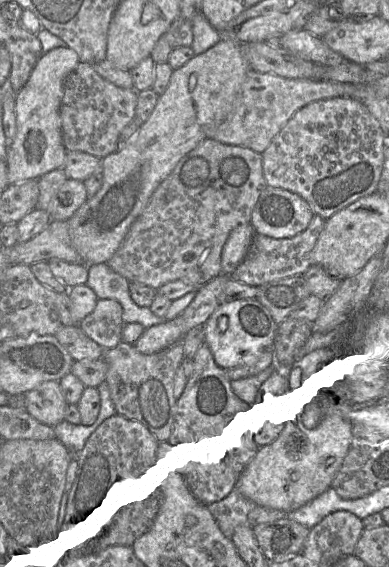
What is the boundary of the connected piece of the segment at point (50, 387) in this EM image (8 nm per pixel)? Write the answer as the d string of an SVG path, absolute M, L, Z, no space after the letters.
M42 382L26 392L25 408L39 423L51 428L65 420L68 410L59 382Z

